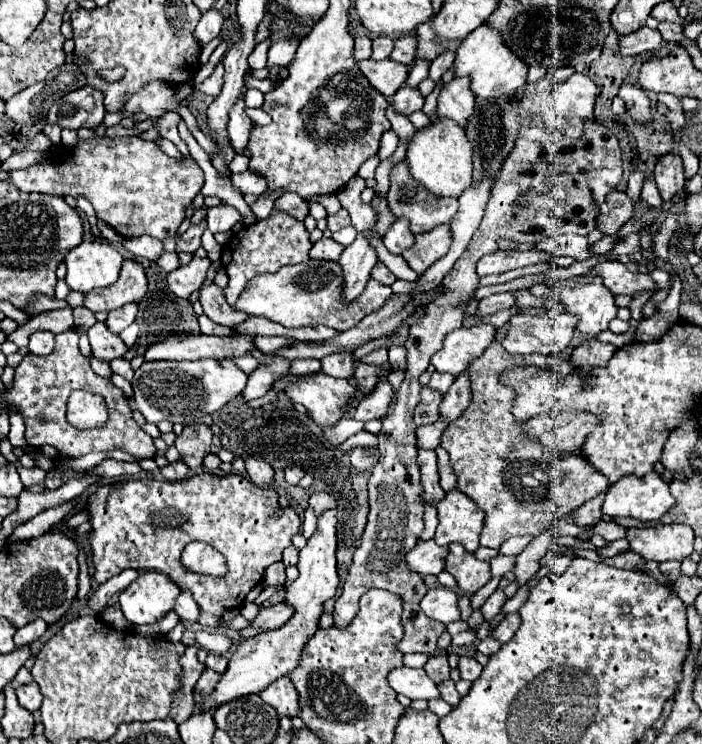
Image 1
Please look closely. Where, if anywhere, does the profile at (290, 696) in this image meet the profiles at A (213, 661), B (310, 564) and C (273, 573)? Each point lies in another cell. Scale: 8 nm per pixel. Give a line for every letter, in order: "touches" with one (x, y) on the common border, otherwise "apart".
A: apart
B: touches (271, 683)
C: apart

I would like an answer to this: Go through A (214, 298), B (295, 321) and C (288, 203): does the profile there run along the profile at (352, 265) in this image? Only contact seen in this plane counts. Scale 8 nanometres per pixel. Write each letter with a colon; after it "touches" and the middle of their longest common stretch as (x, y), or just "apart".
A: apart
B: touches (344, 286)
C: apart

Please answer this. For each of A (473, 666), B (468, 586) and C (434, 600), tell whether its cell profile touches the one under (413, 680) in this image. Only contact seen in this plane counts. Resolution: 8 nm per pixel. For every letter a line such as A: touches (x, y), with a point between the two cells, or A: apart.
A: apart
B: apart
C: apart

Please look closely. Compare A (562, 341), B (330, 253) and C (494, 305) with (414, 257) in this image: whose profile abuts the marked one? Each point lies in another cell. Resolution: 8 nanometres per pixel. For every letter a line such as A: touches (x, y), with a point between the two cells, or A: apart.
A: apart
B: apart
C: apart

